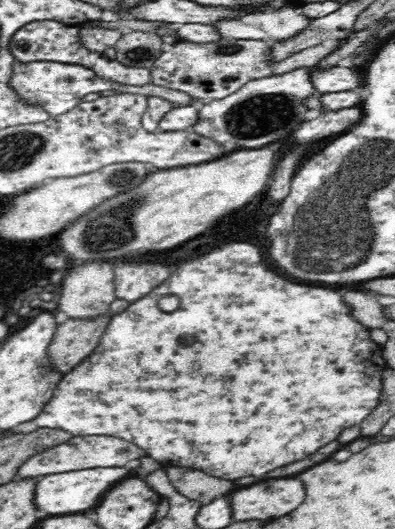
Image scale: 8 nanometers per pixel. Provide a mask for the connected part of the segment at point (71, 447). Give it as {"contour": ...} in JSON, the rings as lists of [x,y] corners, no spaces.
{"contour":[[[76,436],[66,444],[60,444],[56,448],[40,452],[32,456],[20,470],[18,476],[22,478],[34,478],[34,476],[46,476],[46,474],[58,474],[58,472],[72,472],[72,470],[84,470],[84,468],[112,468],[112,466],[126,466],[130,460],[144,458],[146,452],[138,446],[114,438],[114,436]]]}

